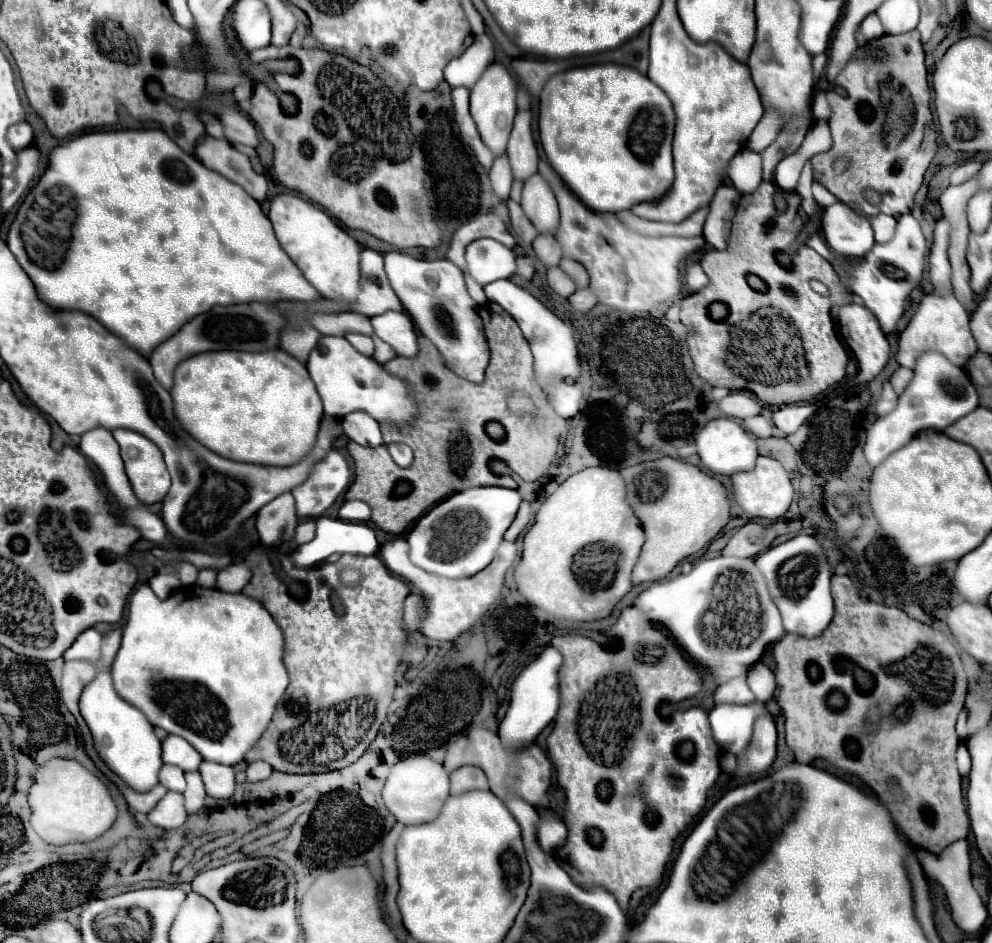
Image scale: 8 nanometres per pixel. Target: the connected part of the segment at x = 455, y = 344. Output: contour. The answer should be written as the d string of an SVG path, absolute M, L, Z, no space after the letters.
M389 251L383 257L389 283L401 299L405 311L413 317L417 329L441 351L453 373L473 383L481 383L489 363L489 347L483 335L483 321L477 313L477 303L467 293L467 287L463 287L465 279L461 269L457 271L457 267L447 259L431 263L399 251Z

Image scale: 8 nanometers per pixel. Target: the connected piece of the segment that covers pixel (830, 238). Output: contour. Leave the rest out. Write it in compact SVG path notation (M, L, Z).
M839 201L823 211L823 233L829 247L845 257L863 257L875 245L867 217Z

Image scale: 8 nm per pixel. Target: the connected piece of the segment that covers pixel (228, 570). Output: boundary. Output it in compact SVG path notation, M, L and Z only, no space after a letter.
M235 563L219 571L217 577L217 587L221 591L241 591L249 583L251 571L247 569L245 563Z

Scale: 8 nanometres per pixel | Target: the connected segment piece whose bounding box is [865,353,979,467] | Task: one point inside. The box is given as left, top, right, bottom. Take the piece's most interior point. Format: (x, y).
(940, 393)

